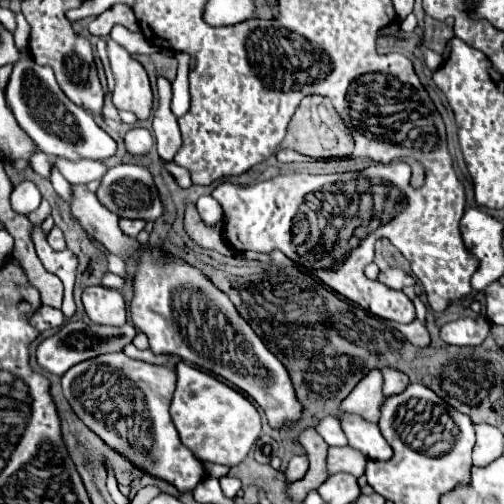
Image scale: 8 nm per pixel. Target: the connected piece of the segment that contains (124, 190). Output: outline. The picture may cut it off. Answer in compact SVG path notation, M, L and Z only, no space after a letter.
M123 163L123 165L115 165L115 167L107 169L107 173L103 175L95 195L97 195L99 203L103 203L117 217L153 221L153 219L157 219L163 213L161 199L159 199L159 193L157 193L157 187L153 183L151 173L145 167L139 167L139 165Z

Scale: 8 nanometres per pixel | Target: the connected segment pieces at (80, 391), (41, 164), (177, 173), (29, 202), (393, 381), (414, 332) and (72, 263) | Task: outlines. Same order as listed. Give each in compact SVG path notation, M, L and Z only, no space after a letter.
M107 353L95 359L87 359L77 363L63 375L63 395L71 403L73 411L83 419L87 427L91 427L109 447L123 453L135 463L135 467L149 471L169 483L173 483L179 491L193 491L195 485L205 477L201 461L179 441L177 429L169 415L169 403L175 391L175 369L159 367L145 361L129 359L125 353Z
M37 151L31 159L31 167L35 173L39 173L41 177L49 179L51 177L51 161L49 161L49 155L43 153L43 151Z
M169 161L169 163L167 163L167 169L171 171L171 175L177 179L177 183L179 183L181 187L189 187L189 185L191 185L191 177L189 177L189 173L187 173L183 167L177 167L173 161Z
M31 181L19 183L11 193L11 207L19 215L33 213L39 207L39 203L41 203L41 193Z
M391 367L381 369L381 375L383 375L383 393L385 393L385 395L399 393L399 391L403 391L403 387L409 383L409 379L407 379L405 373L395 371L395 369L391 369Z
M385 321L385 323L395 327L397 331L401 331L405 335L405 339L417 347L424 348L430 344L429 331L422 323L416 323L416 321L406 325L392 321Z
M35 227L33 231L33 243L39 253L39 259L47 271L57 275L63 285L65 285L65 295L63 295L63 305L61 311L65 317L71 317L75 313L75 301L73 301L73 283L75 283L75 273L77 273L77 255L69 249L65 251L53 251L45 235L41 233L41 227Z

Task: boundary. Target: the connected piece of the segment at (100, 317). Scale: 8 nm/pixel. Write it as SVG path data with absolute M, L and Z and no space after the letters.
M87 287L83 291L83 305L89 319L97 325L123 325L125 301L119 291L107 287Z

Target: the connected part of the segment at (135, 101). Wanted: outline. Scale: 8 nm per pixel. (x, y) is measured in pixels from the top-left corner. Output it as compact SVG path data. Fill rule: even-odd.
M107 41L107 53L115 75L115 89L111 93L115 107L147 119L151 115L153 93L143 65L115 41Z

